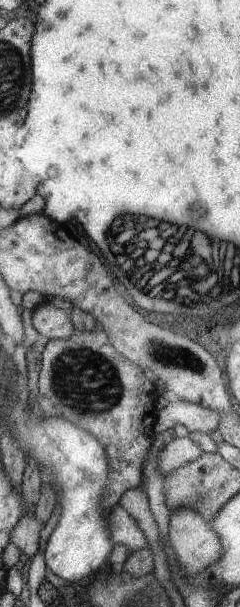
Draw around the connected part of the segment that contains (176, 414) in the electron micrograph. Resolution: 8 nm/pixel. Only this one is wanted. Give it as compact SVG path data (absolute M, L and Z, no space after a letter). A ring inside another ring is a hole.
M179 399L170 402L158 412L155 430L162 433L174 424L183 424L189 431L199 431L211 434L219 428L220 414L213 409Z

